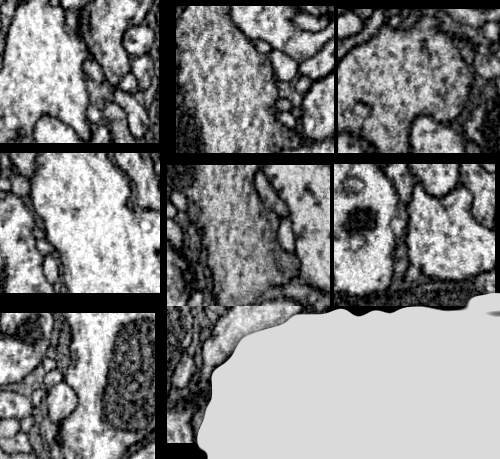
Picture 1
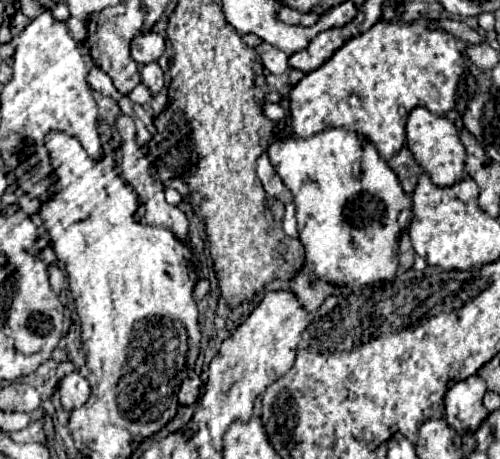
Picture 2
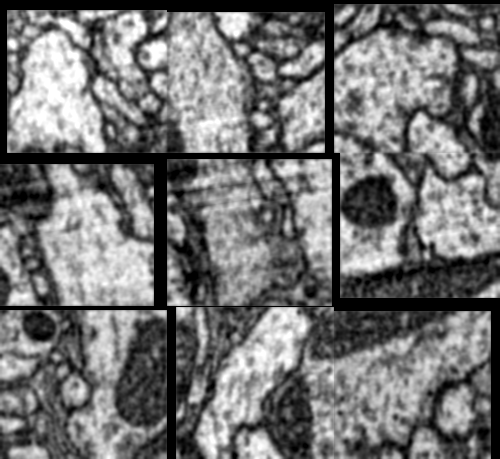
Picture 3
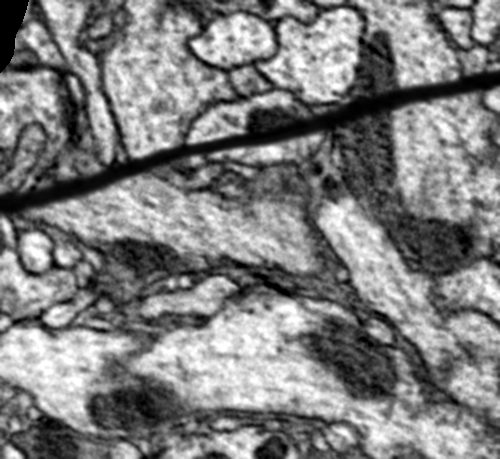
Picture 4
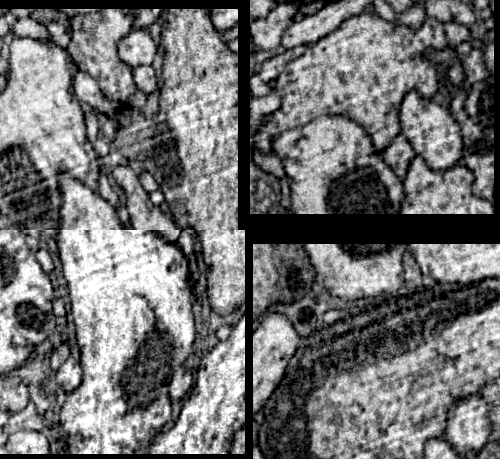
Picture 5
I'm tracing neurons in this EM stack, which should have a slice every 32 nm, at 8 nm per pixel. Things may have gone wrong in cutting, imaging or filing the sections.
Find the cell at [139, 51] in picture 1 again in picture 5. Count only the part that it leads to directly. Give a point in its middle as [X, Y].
[137, 48]

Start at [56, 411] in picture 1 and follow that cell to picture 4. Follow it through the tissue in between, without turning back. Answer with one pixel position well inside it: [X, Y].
[342, 436]

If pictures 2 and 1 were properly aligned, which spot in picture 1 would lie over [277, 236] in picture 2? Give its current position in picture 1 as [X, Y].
[273, 247]

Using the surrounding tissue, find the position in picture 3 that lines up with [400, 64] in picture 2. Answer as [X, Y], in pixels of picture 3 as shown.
[401, 67]

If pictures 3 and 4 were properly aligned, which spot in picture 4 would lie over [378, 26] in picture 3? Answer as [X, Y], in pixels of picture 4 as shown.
[97, 57]

